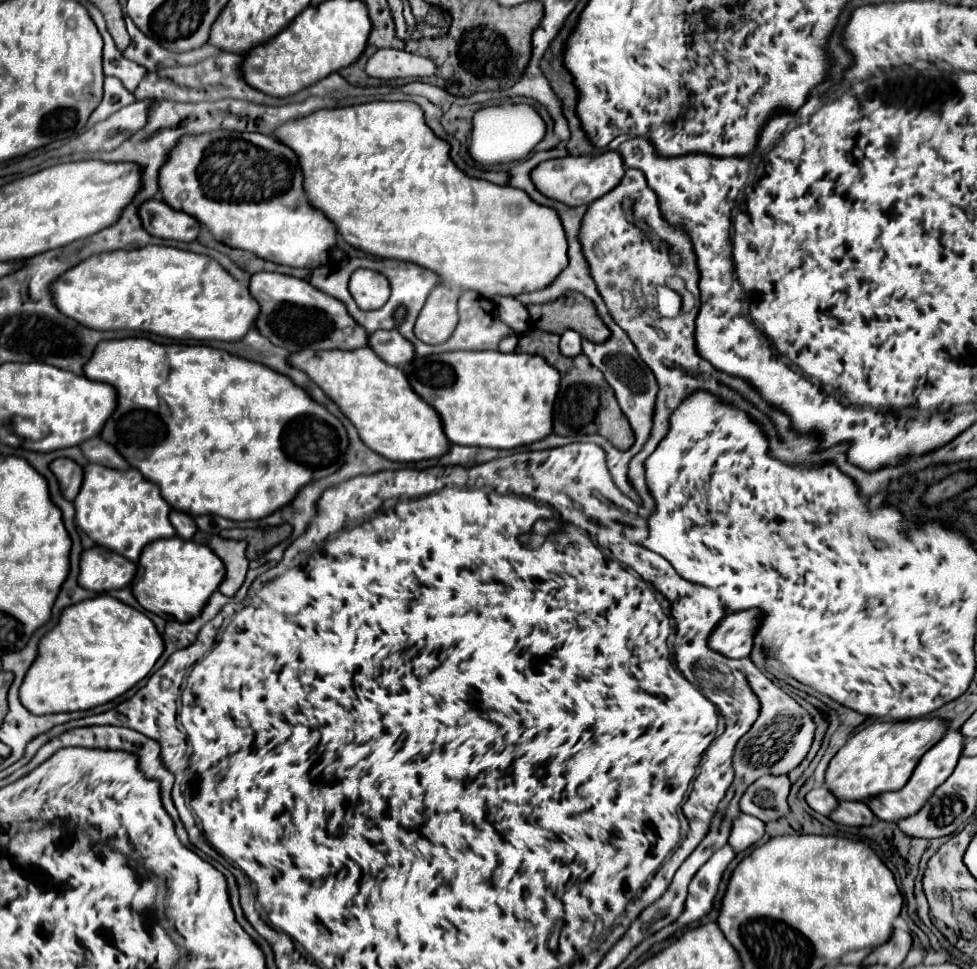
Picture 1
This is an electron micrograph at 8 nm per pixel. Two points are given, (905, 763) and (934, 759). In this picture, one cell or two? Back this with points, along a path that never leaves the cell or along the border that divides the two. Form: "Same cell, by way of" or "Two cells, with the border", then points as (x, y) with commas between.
Two cells, with the border (866, 801), (869, 798), (873, 798), (873, 796), (878, 796), (885, 792), (901, 790), (913, 775), (921, 758), (945, 736), (948, 729)

